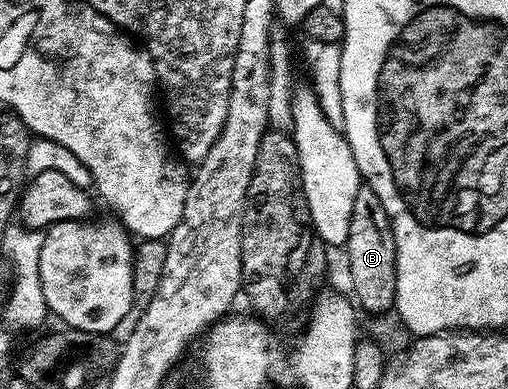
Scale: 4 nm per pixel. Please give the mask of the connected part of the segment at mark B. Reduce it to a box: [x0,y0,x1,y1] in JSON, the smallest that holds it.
[345,185,397,317]

